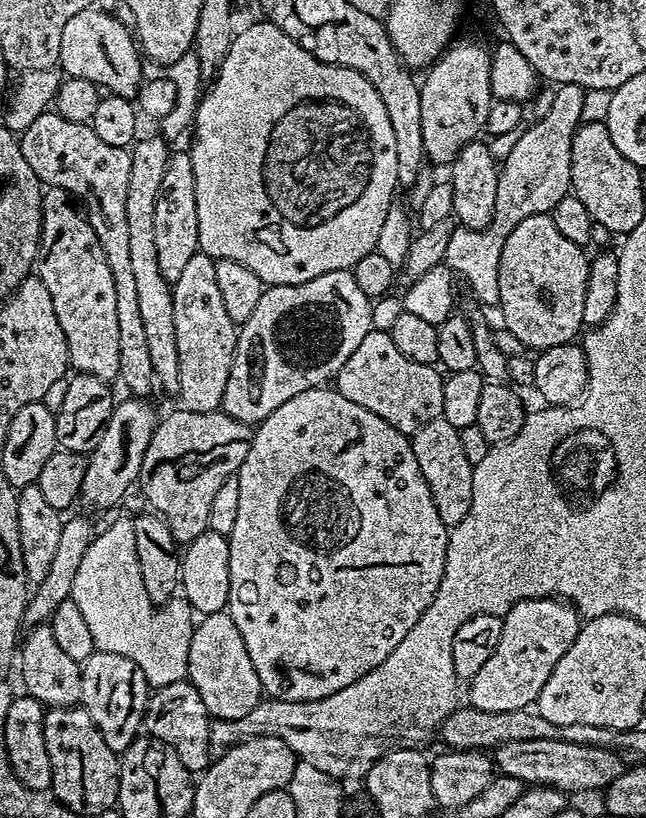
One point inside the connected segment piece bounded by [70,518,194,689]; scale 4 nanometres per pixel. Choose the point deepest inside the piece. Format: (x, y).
(108, 589)

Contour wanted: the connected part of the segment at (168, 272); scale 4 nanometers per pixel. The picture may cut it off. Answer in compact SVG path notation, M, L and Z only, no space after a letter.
M173 151L169 155L168 165L162 177L161 190L154 204L154 227L155 245L158 249L158 270L162 272L162 278L175 282L200 247L198 202L191 151Z

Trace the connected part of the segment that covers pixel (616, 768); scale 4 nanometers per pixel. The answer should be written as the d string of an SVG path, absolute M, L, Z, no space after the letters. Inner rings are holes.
M539 740L538 742L506 742L495 749L494 764L503 775L514 778L528 786L558 788L561 792L592 792L603 790L624 771L625 761L620 760L613 749L592 748L561 740Z

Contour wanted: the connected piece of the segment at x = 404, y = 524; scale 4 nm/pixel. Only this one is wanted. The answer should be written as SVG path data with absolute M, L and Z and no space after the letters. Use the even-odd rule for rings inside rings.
M332 386L311 388L302 394L294 394L290 402L282 402L265 420L260 421L252 437L250 454L242 462L238 475L238 518L234 530L228 535L230 546L230 594L227 613L234 618L242 642L246 642L246 654L254 662L254 670L260 679L261 689L274 700L321 700L342 686L350 686L362 678L374 666L378 666L410 634L414 622L430 606L446 566L449 529L438 518L434 498L430 498L430 486L418 470L418 458L414 458L411 439L398 431L390 422L370 414L366 406L350 402Z

